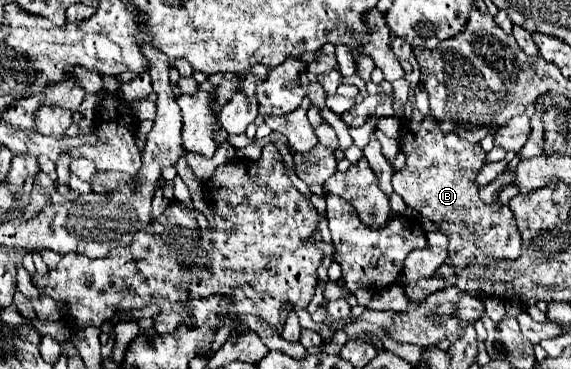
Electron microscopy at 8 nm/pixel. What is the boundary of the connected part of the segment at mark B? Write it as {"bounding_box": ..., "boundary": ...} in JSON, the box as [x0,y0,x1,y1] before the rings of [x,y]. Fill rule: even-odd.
{"bounding_box":[393,110,521,268],"boundary":[[[415,110],[411,120],[403,126],[403,132],[399,136],[399,146],[407,156],[407,166],[393,174],[393,188],[405,200],[409,208],[417,210],[421,216],[431,220],[439,228],[439,232],[447,236],[449,258],[445,260],[445,264],[463,268],[469,264],[491,264],[503,258],[509,258],[509,260],[519,258],[521,238],[519,238],[519,230],[515,226],[515,218],[509,206],[501,206],[499,202],[495,202],[493,206],[487,206],[479,200],[479,188],[475,184],[475,176],[485,164],[485,152],[481,150],[479,144],[471,144],[453,132],[443,134],[439,130],[439,124],[431,116],[423,118]]]}

